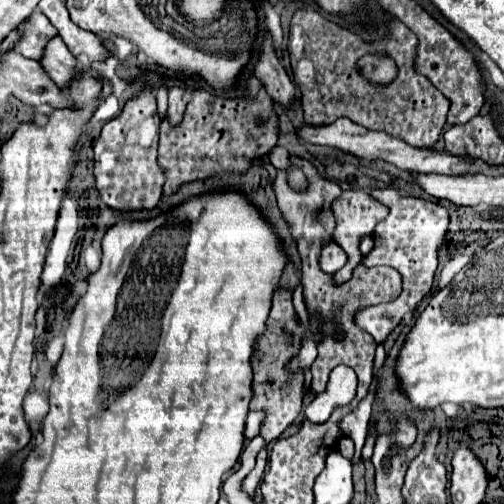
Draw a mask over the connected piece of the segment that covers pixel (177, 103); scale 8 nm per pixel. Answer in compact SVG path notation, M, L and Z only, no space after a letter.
M174 87L170 89L170 105L168 105L168 123L172 127L180 125L182 117L184 117L184 109L186 109L186 103L182 101L182 95L184 95L184 89L182 87Z

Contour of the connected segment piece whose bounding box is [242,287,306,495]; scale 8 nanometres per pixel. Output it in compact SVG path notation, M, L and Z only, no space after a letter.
M278 287L272 295L272 311L268 315L268 325L266 331L262 333L258 345L258 353L260 359L252 359L252 369L254 369L254 393L252 393L252 401L250 401L250 411L264 411L266 417L262 421L262 429L260 435L264 437L264 447L260 449L258 457L256 457L256 467L250 471L250 475L244 479L242 487L246 489L246 493L254 495L262 475L264 475L264 467L268 461L268 453L266 447L270 441L278 439L282 435L282 431L286 427L292 425L292 421L300 415L302 411L302 397L304 397L304 373L302 369L290 371L286 365L290 363L290 357L294 357L294 353L298 353L298 345L302 345L302 337L306 335L306 329L302 329L302 321L292 305L292 291L290 289L282 289Z

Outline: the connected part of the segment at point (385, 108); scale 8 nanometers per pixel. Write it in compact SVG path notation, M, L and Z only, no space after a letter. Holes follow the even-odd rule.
M300 9L296 11L292 21L304 29L304 57L310 59L316 67L316 91L300 87L304 119L308 125L330 125L338 117L348 117L350 121L366 129L386 131L394 137L402 137L414 147L434 149L446 123L450 103L438 89L430 87L430 81L426 77L422 77L414 69L418 37L410 29L406 29L402 21L390 21L388 39L380 39L370 45L362 39L362 35L356 35L346 27L334 25L332 21L324 19L316 9ZM366 53L386 53L394 59L398 67L398 77L392 85L380 89L362 79L356 69L356 61Z

